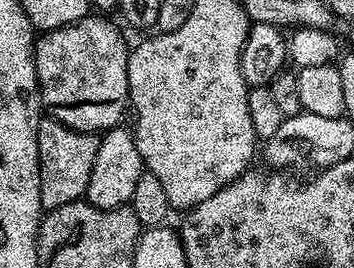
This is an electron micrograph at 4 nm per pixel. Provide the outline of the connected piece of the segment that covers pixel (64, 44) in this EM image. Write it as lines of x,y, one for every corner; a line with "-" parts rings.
87,16
67,26
45,31
34,44
34,63
36,64
38,84
44,84
46,90
48,90
48,86
60,86
60,82
66,80
64,72
66,74
74,72
74,68
78,68
78,64
82,64
82,68
86,68
86,112
84,112
86,116
82,116
80,110
72,112
74,116
70,116
70,112
68,112
68,126
74,130
78,126
87,126
90,132
113,130
121,123
118,121
125,114
128,114
128,103
130,100
128,60
130,59
131,47
129,45
126,46
125,36
106,18
109,17

